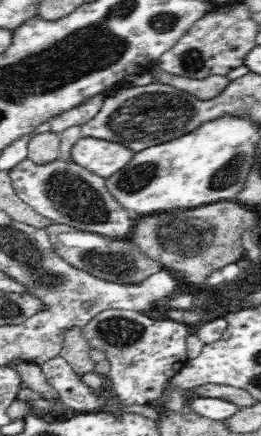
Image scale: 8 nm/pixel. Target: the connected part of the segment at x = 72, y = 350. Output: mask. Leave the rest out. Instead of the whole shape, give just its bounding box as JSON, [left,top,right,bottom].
[60,327,95,375]

